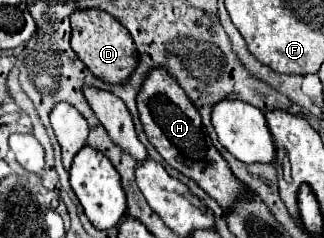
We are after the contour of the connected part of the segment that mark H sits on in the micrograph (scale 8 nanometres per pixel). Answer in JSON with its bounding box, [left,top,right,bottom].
[136,68,244,208]

